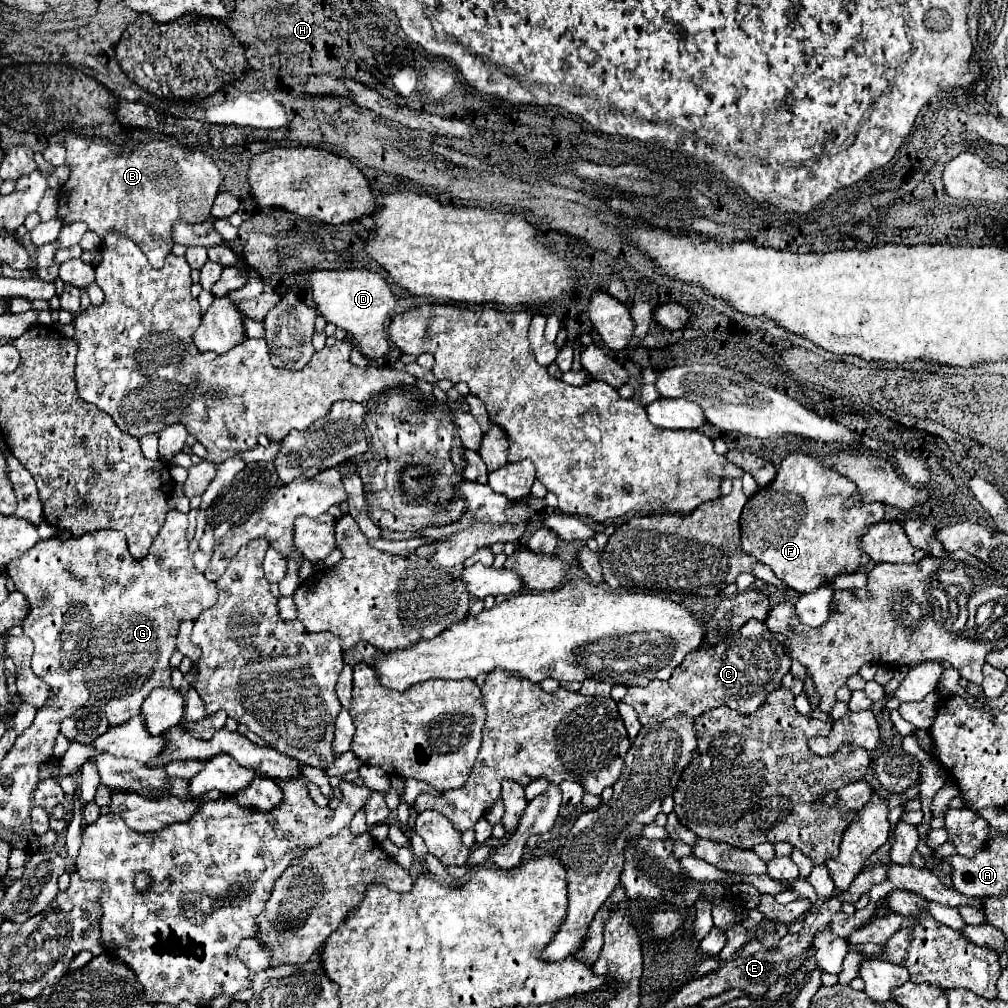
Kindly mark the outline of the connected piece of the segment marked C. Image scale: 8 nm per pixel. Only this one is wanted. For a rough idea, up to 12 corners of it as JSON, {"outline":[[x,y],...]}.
{"outline":[[765,622],[631,686],[641,724],[753,714],[791,658]]}

